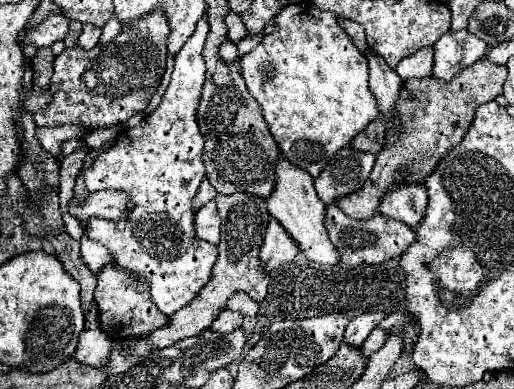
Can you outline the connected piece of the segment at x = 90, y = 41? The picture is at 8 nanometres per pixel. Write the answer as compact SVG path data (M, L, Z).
M85 24L85 26L83 26L83 32L81 32L81 36L79 36L79 46L85 48L85 50L89 50L89 48L97 46L99 36L101 36L101 28L99 28L99 26Z

